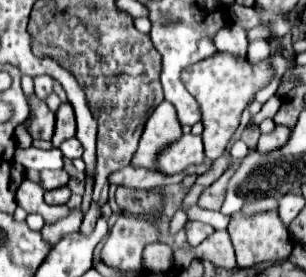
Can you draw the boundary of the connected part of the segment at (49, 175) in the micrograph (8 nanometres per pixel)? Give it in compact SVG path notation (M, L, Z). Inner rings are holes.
M42 170L40 172L40 180L42 180L42 188L44 190L54 190L54 188L60 188L60 186L66 186L68 182L68 174L64 170Z

